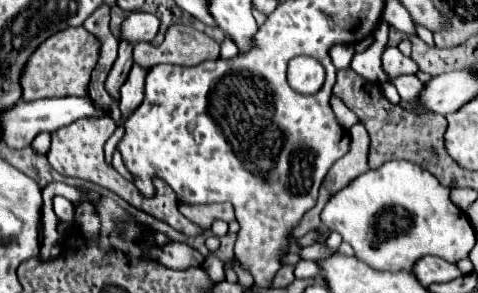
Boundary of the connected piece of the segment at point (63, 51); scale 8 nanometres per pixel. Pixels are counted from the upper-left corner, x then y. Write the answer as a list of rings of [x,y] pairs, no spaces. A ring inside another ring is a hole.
[[[65,28],[51,38],[47,38],[37,52],[25,64],[25,72],[21,74],[21,100],[37,100],[37,98],[53,98],[53,96],[87,96],[89,76],[93,72],[93,64],[99,58],[97,38],[85,28]]]

